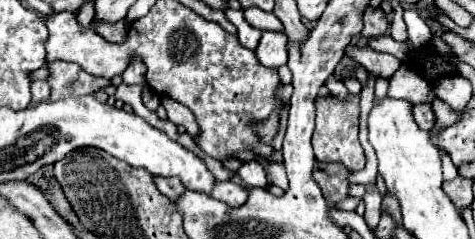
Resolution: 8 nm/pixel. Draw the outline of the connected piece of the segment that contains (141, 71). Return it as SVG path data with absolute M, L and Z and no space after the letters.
M133 55L133 61L123 71L123 81L127 85L145 85L145 63Z

